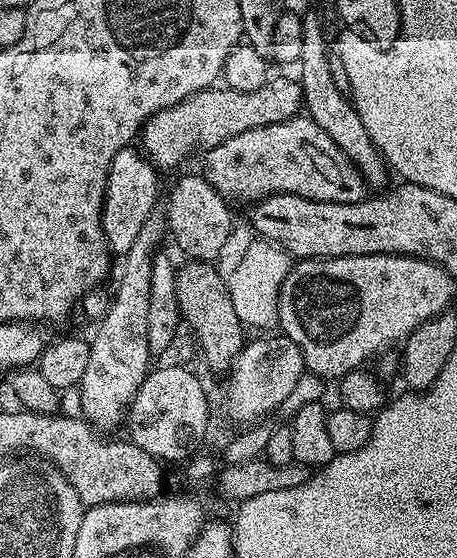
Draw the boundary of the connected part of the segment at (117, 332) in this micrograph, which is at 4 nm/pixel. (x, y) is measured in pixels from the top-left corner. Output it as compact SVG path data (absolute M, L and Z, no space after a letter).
M157 203L154 210L150 210L150 218L146 218L142 226L142 234L138 234L138 239L134 241L134 246L123 253L124 269L120 272L120 281L116 284L116 297L111 297L108 305L108 312L99 321L100 329L96 332L96 337L91 337L90 343L90 363L86 365L86 374L82 374L78 385L80 392L80 408L83 419L87 420L93 428L104 434L112 434L116 427L123 425L126 420L126 409L131 404L134 394L142 386L142 382L147 378L150 371L150 357L152 351L146 338L146 322L150 319L150 290L152 289L152 267L154 258L161 251L160 243L168 232L168 205L167 203Z

